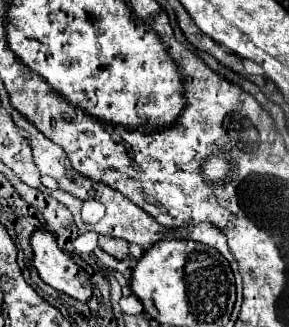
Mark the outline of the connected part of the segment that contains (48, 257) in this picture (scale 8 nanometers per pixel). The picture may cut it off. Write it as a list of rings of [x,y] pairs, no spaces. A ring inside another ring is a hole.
[[[36,230],[32,234],[32,250],[34,250],[34,266],[40,274],[40,278],[72,296],[74,300],[88,302],[92,298],[92,284],[90,276],[82,266],[78,266],[70,254],[62,252],[56,244],[56,238],[48,230]]]

